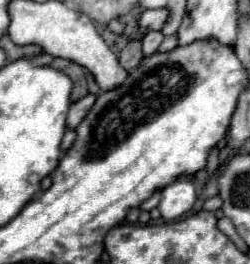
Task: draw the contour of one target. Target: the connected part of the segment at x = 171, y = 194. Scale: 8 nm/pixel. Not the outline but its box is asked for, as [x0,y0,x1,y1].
[159,178,195,222]

